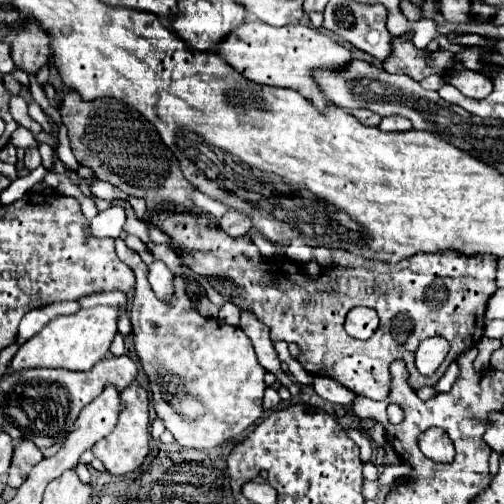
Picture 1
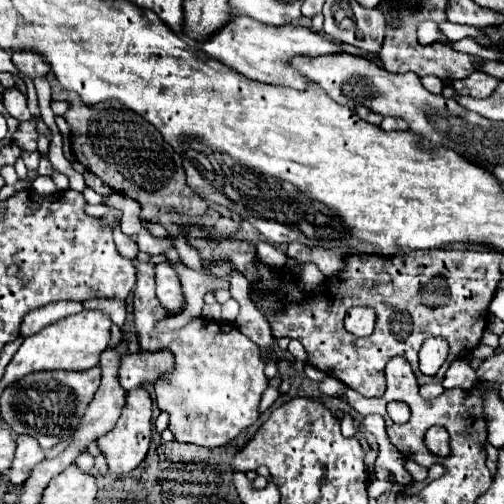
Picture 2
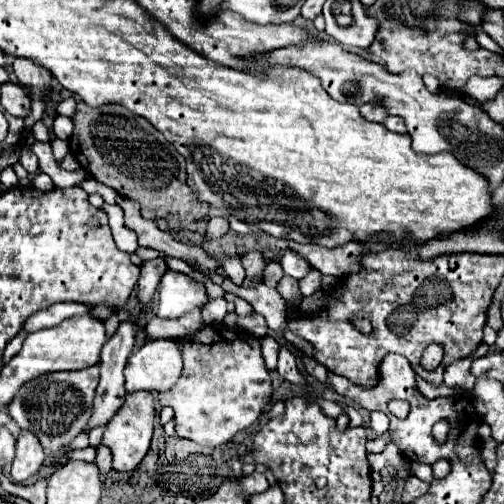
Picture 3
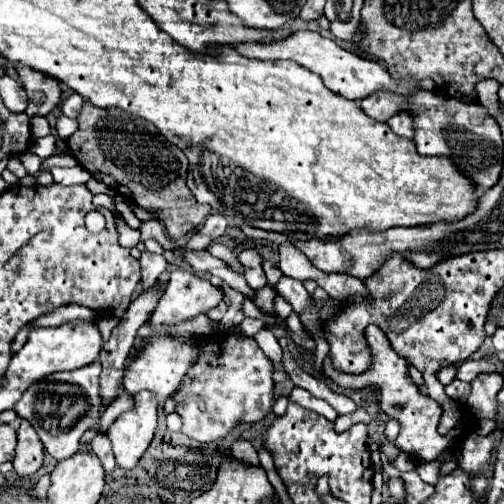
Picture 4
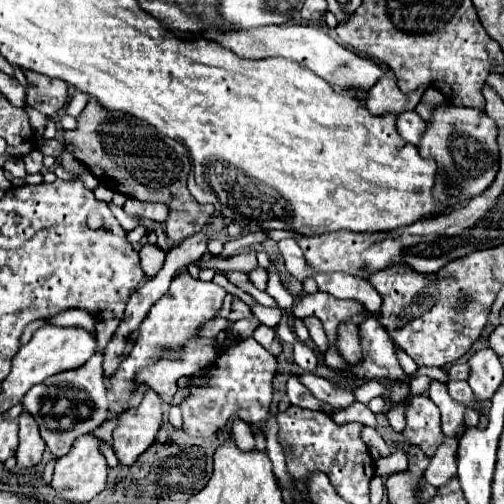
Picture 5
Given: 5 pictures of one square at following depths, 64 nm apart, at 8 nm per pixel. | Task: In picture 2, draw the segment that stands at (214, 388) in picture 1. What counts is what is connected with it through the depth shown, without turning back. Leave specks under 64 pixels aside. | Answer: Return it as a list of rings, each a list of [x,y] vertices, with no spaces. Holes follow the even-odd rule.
[[[138,264],[136,268],[138,284],[134,290],[134,322],[140,348],[172,348],[176,356],[176,372],[154,386],[156,404],[160,410],[170,412],[168,428],[178,442],[192,442],[206,448],[224,446],[258,420],[260,398],[268,388],[260,348],[228,322],[220,324],[196,318],[196,322],[178,332],[156,332],[156,320],[166,316],[154,294],[156,270],[154,264]]]

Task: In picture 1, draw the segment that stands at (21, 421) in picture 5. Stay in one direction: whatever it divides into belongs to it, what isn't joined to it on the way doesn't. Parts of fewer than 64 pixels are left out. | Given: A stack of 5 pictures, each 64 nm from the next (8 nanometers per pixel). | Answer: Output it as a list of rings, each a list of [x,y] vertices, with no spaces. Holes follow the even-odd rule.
[[[20,438],[18,442],[20,444],[14,450],[14,458],[12,458],[10,474],[8,474],[8,486],[10,488],[20,488],[20,484],[26,480],[32,466],[42,460],[42,452],[32,440]]]

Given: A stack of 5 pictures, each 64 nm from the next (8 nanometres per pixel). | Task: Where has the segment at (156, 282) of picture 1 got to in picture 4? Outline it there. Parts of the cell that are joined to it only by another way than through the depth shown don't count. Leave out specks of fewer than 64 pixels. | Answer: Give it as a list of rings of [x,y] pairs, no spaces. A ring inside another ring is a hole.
[[[174,268],[172,276],[168,276],[164,296],[148,322],[150,326],[176,326],[198,314],[208,314],[222,300],[222,288],[216,288],[186,270]]]

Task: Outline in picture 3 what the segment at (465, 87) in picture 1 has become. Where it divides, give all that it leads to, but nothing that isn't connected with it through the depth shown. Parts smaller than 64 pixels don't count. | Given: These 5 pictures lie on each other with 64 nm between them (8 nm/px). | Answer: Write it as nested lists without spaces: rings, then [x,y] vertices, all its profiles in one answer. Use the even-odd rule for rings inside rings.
[[[474,76],[466,84],[466,94],[472,98],[476,98],[480,104],[494,100],[494,96],[496,96],[496,78]]]

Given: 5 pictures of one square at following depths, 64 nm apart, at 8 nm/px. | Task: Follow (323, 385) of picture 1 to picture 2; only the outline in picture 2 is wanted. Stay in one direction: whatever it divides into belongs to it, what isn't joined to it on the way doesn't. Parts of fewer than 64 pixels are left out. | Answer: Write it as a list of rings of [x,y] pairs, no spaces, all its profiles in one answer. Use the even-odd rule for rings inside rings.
[[[328,376],[328,378],[320,384],[320,390],[322,390],[326,396],[342,396],[342,392],[344,392],[344,384],[340,384],[340,380]]]

